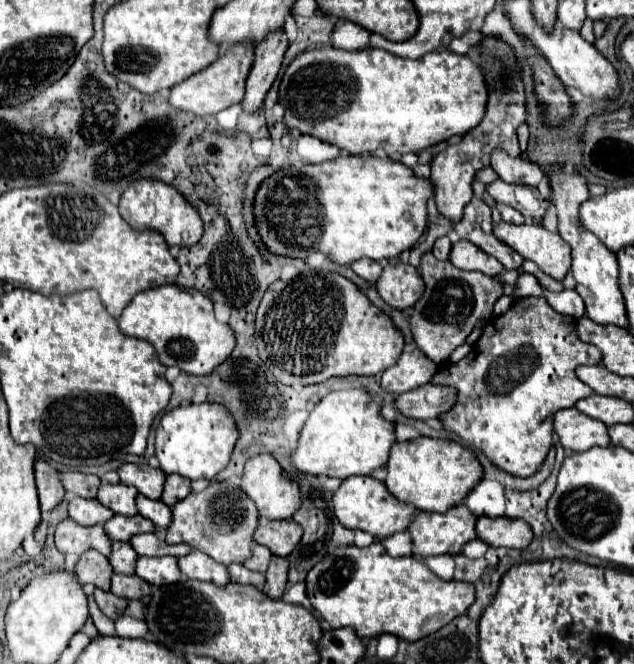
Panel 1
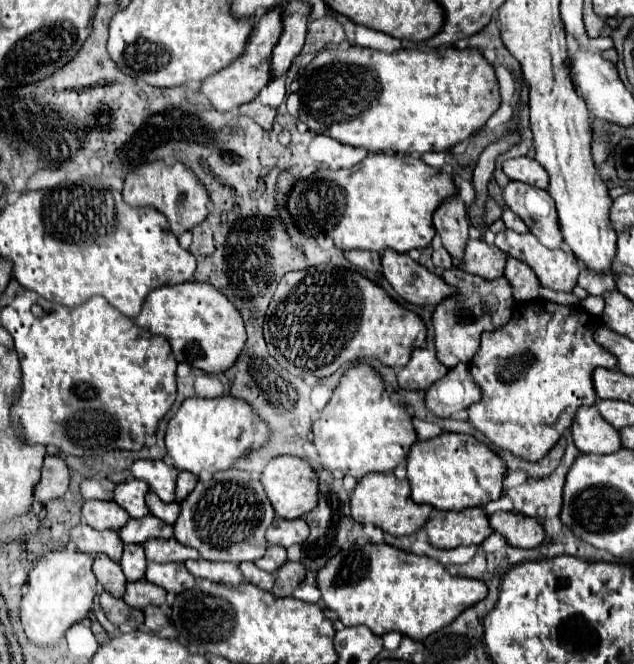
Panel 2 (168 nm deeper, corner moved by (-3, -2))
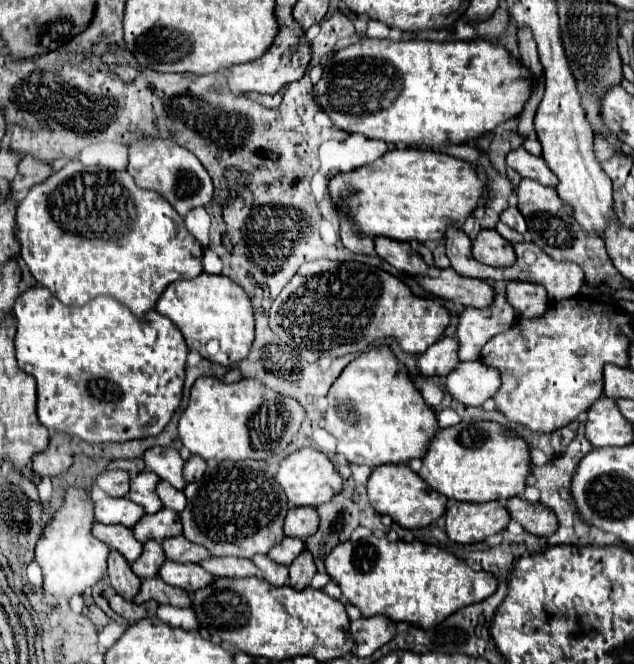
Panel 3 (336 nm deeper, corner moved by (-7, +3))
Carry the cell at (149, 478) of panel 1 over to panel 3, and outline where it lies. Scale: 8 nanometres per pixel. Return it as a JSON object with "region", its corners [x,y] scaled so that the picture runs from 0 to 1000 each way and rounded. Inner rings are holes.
{"region":[[[243,672],[237,678],[230,678],[227,684],[227,696],[230,705],[246,711],[256,723],[268,726],[271,732],[278,732],[281,738],[287,738],[293,732],[290,717],[287,717],[287,705],[290,705],[290,693],[284,690],[278,675],[256,675],[256,672]]]}

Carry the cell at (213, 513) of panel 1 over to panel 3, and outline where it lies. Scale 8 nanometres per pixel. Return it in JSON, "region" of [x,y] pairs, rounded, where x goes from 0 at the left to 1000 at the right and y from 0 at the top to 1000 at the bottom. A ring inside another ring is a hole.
{"region":[[[382,693],[382,696],[347,696],[331,699],[322,717],[309,726],[293,729],[293,765],[287,768],[290,807],[315,822],[325,822],[334,837],[379,837],[397,840],[401,834],[423,834],[423,828],[445,816],[448,810],[448,780],[454,771],[454,753],[445,732],[432,723],[426,702],[413,693]]]}

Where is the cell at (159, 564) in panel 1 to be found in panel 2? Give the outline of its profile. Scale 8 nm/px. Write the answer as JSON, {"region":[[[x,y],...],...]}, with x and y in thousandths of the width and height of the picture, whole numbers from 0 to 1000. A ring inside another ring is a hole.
{"region":[[[233,848],[230,872],[265,893],[284,893],[306,881],[306,869],[293,860],[290,848]]]}

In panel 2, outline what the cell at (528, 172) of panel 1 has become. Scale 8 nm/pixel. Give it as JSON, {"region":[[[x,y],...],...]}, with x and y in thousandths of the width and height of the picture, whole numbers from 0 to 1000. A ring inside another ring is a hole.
{"region":[[[817,236],[817,239],[801,239],[792,245],[795,261],[808,270],[808,273],[826,273],[833,279],[861,285],[864,282],[864,261],[861,255],[833,236]]]}

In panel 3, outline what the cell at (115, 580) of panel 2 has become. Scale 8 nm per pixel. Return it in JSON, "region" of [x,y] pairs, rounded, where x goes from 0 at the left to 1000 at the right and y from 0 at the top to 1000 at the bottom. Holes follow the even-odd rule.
{"region":[[[174,828],[170,873],[174,873],[174,883],[199,904],[211,904],[224,880],[224,873],[205,858],[205,849],[196,843],[196,837],[186,828]]]}

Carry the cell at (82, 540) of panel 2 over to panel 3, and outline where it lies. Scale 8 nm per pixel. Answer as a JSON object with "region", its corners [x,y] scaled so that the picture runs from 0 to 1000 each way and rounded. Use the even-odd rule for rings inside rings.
{"region":[[[151,786],[151,789],[148,789],[148,807],[158,810],[161,816],[167,816],[174,825],[183,825],[205,849],[221,840],[224,825],[227,825],[227,822],[211,810],[208,798],[199,795],[199,792],[189,792],[189,789],[167,792],[167,789]]]}

